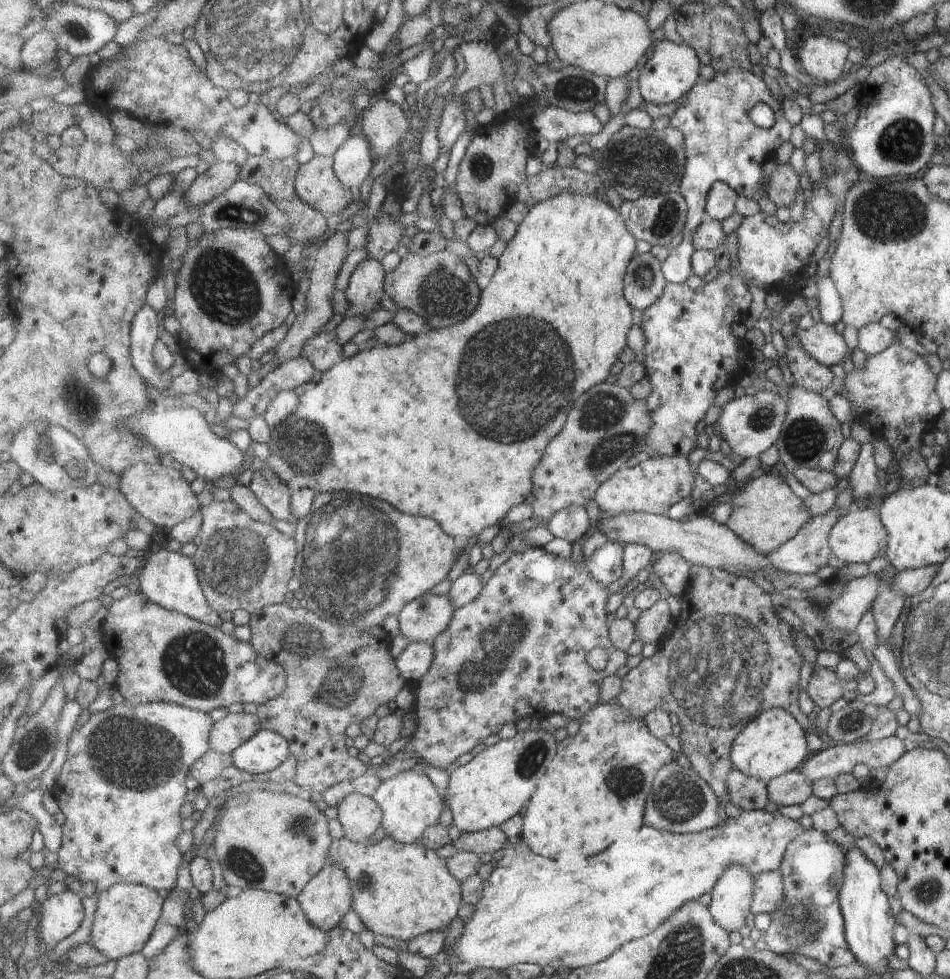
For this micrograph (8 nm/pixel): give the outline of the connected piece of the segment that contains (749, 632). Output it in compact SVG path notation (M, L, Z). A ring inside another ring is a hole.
M692 566L691 586L685 595L691 604L690 616L685 622L676 620L676 630L651 658L645 658L637 668L624 677L624 690L619 697L622 706L636 718L647 719L648 714L664 708L677 714L683 725L682 753L691 761L691 769L708 783L719 802L729 801L727 776L734 769L731 752L734 741L756 716L770 708L782 708L792 714L804 732L810 732L813 723L798 705L798 690L803 657L795 646L794 632L776 613L766 587L756 585L746 577L704 566Z

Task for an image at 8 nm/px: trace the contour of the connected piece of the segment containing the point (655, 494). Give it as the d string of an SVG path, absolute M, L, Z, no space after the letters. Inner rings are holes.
M660 456L652 458L634 468L624 468L614 474L597 492L596 502L600 508L609 514L624 514L650 512L665 515L676 504L692 497L692 464L690 456Z

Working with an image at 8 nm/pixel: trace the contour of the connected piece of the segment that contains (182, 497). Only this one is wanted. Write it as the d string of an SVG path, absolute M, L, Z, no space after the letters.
M139 461L121 475L120 485L124 495L140 514L154 521L161 531L168 532L174 526L198 514L198 510L202 510L202 504L194 492L193 483L189 482L185 475L182 470L167 467L162 463L146 464Z

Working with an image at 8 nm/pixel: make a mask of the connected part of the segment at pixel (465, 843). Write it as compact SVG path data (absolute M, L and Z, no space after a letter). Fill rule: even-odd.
M494 827L477 833L462 833L462 836L454 842L454 846L458 851L484 856L504 850L509 843L508 838L507 832L502 827Z

